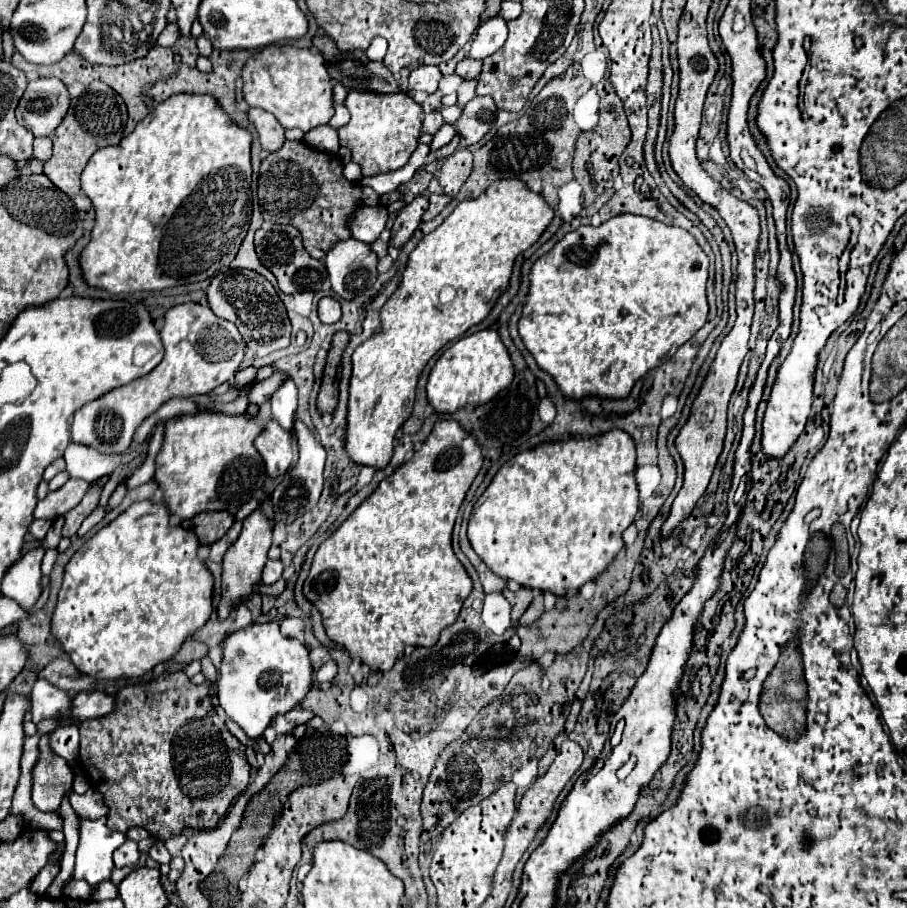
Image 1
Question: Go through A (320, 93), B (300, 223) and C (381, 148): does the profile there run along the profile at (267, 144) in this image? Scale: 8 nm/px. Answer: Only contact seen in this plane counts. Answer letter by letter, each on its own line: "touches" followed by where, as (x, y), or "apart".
A: touches (271, 114)
B: touches (279, 147)
C: apart

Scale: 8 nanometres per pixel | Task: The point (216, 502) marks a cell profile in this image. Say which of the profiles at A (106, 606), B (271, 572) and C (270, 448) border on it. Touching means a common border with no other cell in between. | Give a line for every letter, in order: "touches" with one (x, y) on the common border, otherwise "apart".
A: touches (169, 510)
B: apart
C: touches (259, 452)

